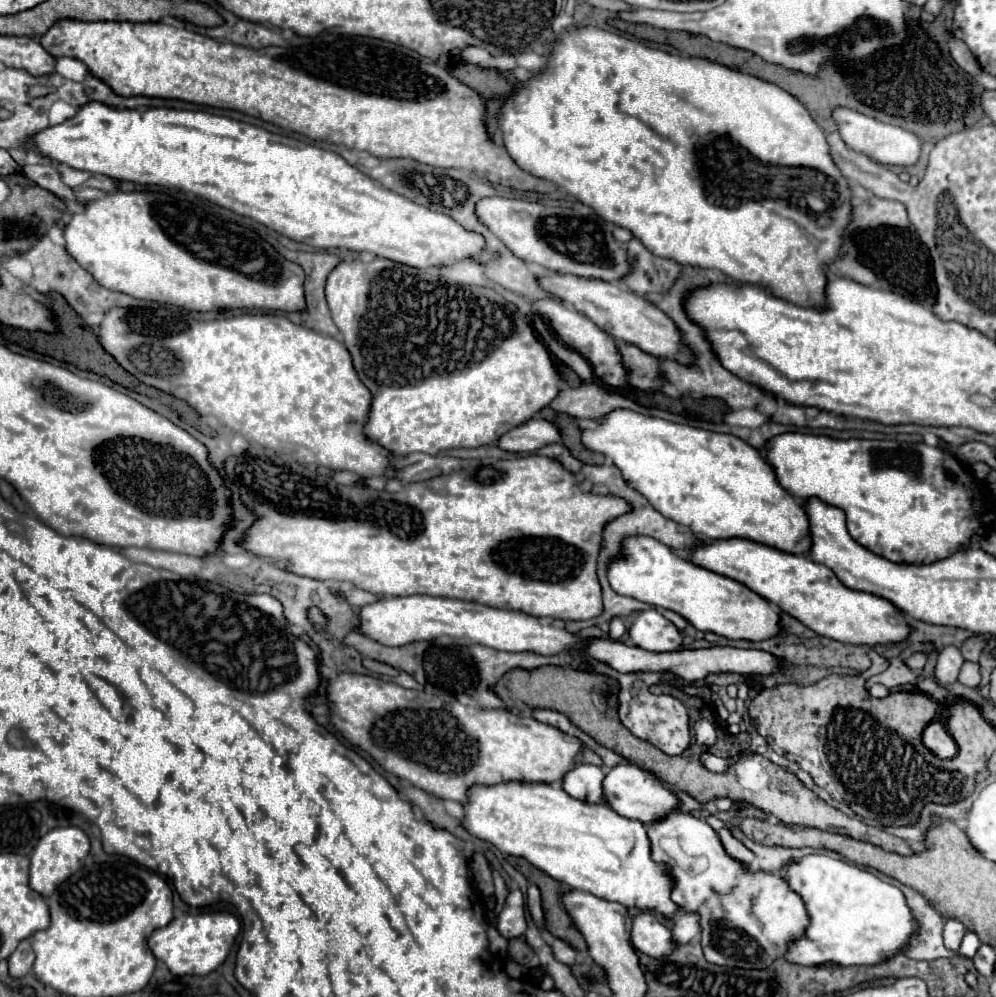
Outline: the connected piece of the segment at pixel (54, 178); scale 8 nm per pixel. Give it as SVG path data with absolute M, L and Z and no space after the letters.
M40 162L40 164L34 164L34 166L22 166L22 174L26 178L30 178L34 184L38 184L40 188L56 194L58 198L74 200L74 192L66 184L62 184L60 174L54 166L46 164L46 162Z

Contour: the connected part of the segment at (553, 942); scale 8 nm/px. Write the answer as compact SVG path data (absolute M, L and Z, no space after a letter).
M546 936L546 942L552 948L552 954L558 962L568 964L568 966L576 962L576 950L572 946L568 946L566 942L562 942L560 938L554 938L554 936Z

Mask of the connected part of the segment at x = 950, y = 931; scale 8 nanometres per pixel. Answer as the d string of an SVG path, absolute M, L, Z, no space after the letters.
M948 918L946 920L946 926L944 926L944 944L946 944L948 950L958 952L964 934L966 934L966 928L964 928L962 922L958 922L954 918Z

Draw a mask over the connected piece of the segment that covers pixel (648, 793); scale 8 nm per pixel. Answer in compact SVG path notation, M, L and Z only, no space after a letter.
M616 764L612 766L604 780L602 780L602 790L604 790L604 800L606 804L618 812L620 816L640 820L642 824L648 824L648 820L658 820L664 816L664 812L676 808L676 796L650 772L634 766L634 764Z

